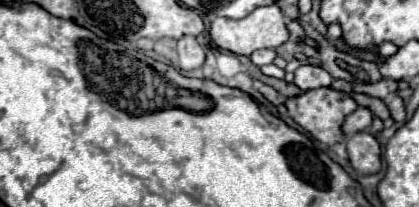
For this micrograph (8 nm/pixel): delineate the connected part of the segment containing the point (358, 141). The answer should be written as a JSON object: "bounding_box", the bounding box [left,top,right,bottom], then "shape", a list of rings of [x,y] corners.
{"bounding_box":[347,131,381,175],"shape":[[[367,131],[351,135],[349,141],[347,141],[349,163],[351,163],[351,167],[357,173],[371,175],[371,173],[381,171],[381,157],[379,157],[379,153],[381,153],[381,147],[379,147],[377,139],[371,133],[367,133]]]}

